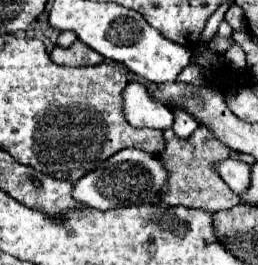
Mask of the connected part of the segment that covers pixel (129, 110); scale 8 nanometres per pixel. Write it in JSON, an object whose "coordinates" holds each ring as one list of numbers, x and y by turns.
{"coordinates":[[128,85,124,89,124,115,130,125,168,129,172,127,172,110,144,93,144,85]]}

